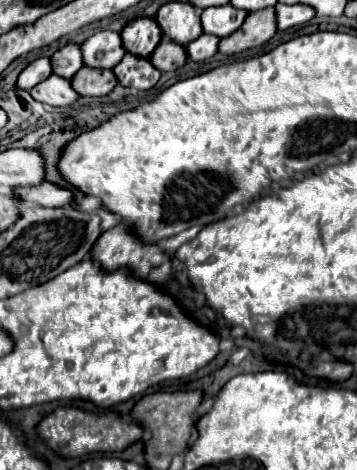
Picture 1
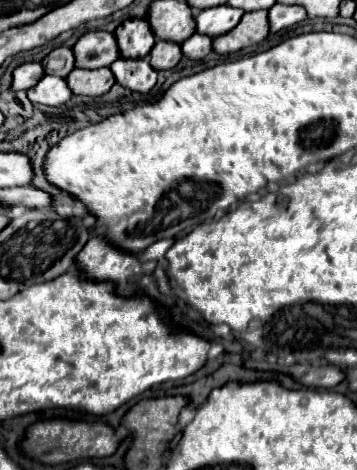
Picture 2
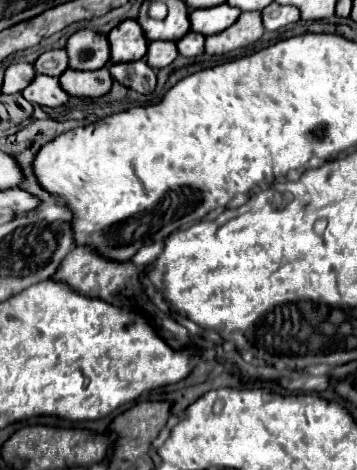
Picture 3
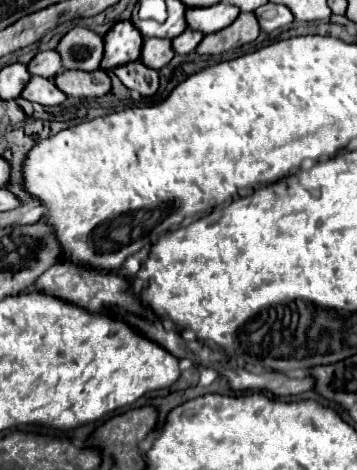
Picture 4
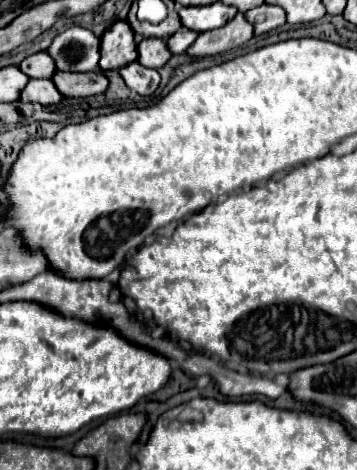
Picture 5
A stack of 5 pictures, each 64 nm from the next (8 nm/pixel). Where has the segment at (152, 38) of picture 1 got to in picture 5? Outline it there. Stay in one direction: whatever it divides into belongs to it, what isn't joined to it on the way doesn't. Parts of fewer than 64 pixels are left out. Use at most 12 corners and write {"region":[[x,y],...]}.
{"region":[[128,22],[100,38],[100,68],[118,70],[138,58]]}

